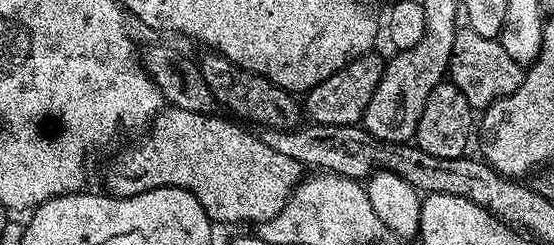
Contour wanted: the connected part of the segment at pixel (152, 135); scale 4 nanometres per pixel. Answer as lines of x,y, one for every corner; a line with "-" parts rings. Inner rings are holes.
173,107
163,108
150,122
145,134
147,137
120,150
118,158
107,167
105,188
113,196
131,197
165,185
180,187
200,199
200,207
204,207
211,222
218,224
219,221
222,225
246,225
251,221
251,226
257,227
265,221
276,219
276,215
284,211
294,188
302,180
304,166
296,163
296,159
288,159
288,155
281,151
272,151
272,147
268,147
268,143
261,141
257,132
251,131
245,124
226,115
218,116

